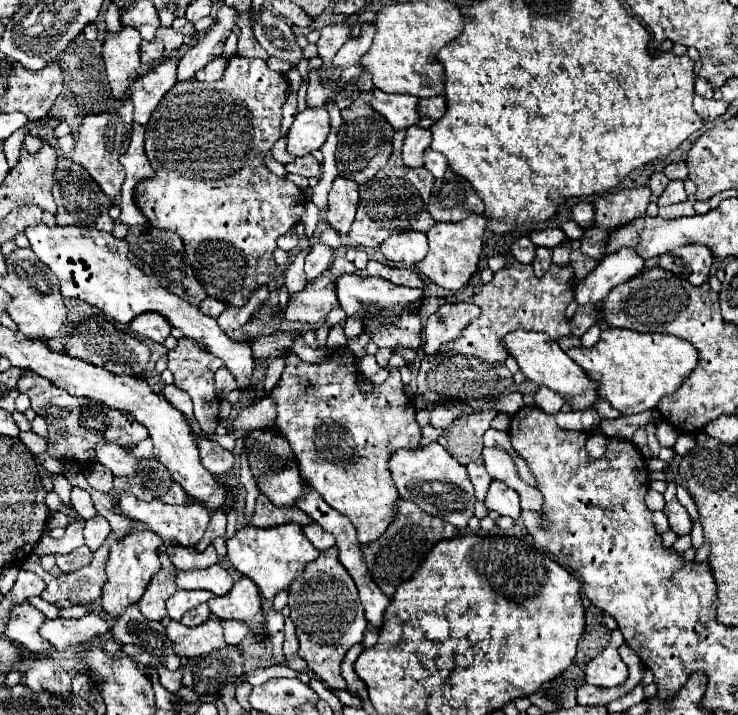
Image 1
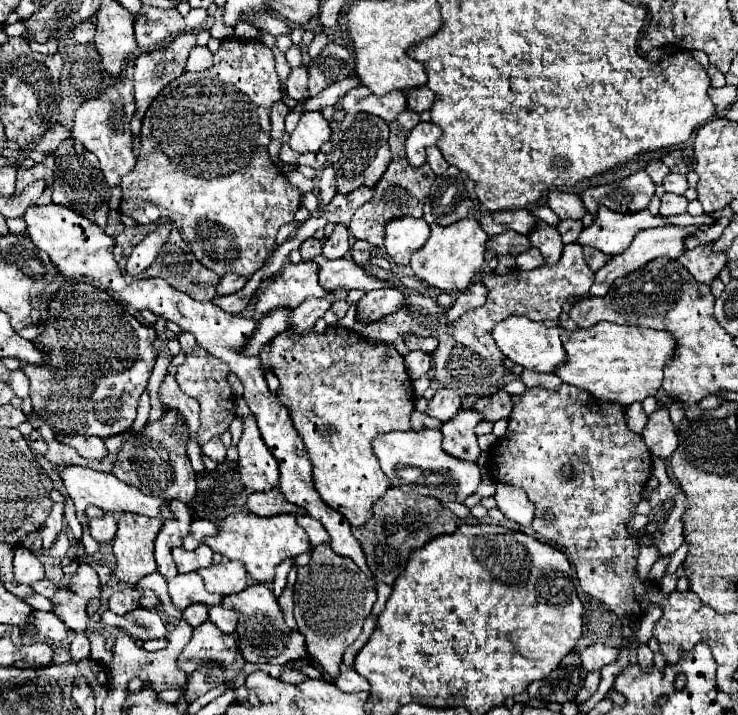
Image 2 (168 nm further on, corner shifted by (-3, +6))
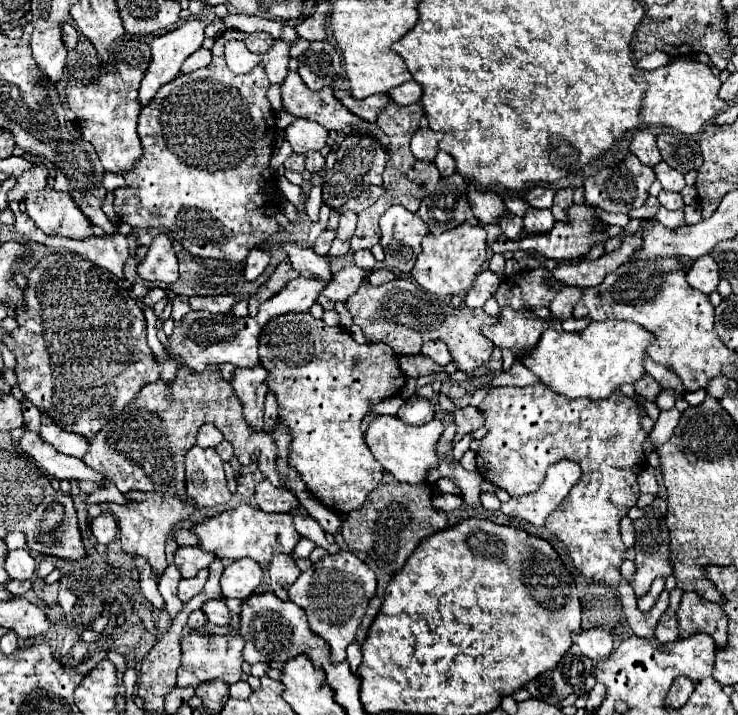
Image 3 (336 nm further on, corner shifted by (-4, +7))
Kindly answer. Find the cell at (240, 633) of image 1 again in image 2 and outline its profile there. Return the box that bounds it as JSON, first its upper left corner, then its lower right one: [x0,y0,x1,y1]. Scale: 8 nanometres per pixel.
[210,605,238,633]

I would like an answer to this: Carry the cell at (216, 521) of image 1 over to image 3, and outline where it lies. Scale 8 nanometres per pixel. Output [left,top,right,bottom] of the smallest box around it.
[175,528,199,546]

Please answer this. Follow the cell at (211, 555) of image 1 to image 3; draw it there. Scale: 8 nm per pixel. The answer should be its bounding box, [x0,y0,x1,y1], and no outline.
[173,546,215,578]

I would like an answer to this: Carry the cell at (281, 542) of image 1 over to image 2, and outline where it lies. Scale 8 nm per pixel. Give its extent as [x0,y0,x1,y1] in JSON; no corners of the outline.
[204,513,312,583]

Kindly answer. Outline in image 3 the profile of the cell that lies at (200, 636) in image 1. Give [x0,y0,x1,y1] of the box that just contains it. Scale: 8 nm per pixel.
[177,634,243,688]

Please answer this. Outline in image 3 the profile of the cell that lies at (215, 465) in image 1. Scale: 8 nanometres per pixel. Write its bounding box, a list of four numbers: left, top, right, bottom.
[197,424,223,448]

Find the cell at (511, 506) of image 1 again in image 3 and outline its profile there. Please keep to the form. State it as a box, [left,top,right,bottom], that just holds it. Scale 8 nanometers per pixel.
[501,460,581,526]

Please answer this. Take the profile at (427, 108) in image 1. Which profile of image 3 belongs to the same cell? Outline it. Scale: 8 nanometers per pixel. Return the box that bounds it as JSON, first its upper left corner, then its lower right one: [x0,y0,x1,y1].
[389,80,421,106]

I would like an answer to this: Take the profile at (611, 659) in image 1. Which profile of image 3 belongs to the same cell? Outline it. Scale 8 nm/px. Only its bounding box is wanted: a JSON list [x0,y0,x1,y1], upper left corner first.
[573,630,613,662]

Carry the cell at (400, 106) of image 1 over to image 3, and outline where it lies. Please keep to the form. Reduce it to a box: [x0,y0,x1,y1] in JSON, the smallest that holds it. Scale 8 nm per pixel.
[335,90,391,122]

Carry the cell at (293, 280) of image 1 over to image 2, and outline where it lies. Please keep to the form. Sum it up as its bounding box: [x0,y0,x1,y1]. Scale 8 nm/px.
[300,239,324,261]

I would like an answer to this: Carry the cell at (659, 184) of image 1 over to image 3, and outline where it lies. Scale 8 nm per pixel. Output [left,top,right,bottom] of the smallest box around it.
[629,130,661,166]

